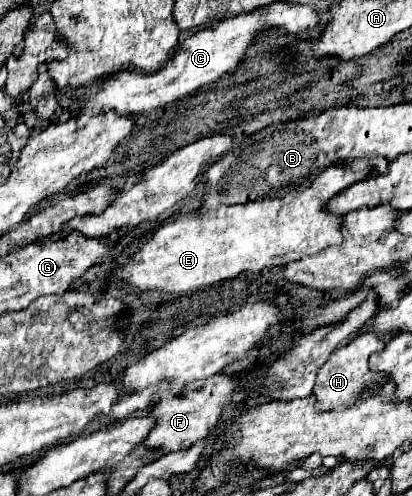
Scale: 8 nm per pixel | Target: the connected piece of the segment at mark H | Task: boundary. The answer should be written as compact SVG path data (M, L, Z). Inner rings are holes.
M360 333L350 343L338 347L336 351L332 351L332 355L324 363L324 367L318 371L316 385L314 385L314 395L316 395L318 403L320 403L320 409L328 411L328 409L348 407L348 405L352 405L352 403L356 403L360 399L360 395L366 391L366 387L370 383L382 385L388 379L388 375L380 375L380 373L372 371L370 363L368 363L370 357L376 351L382 351L382 349L384 349L384 341L378 335Z

